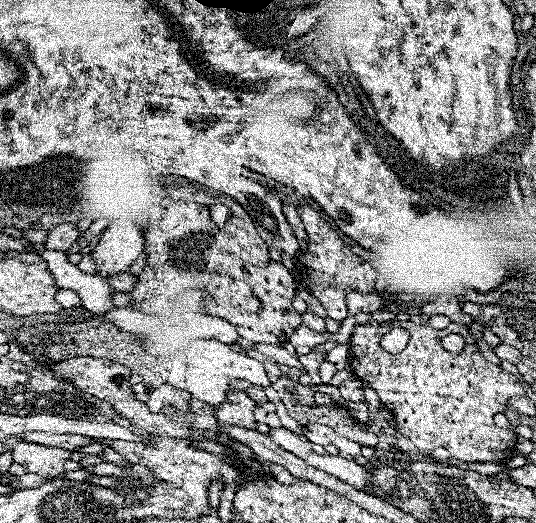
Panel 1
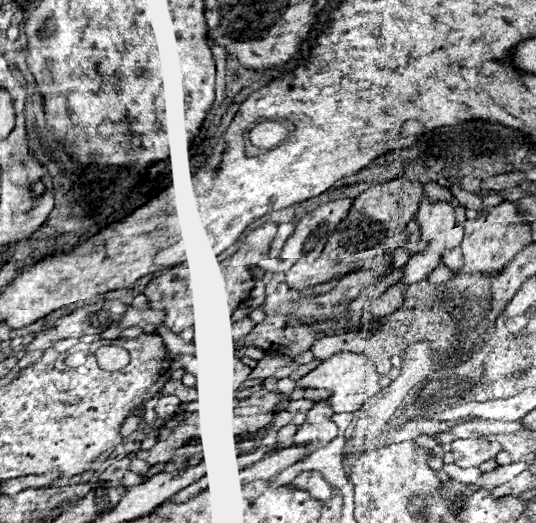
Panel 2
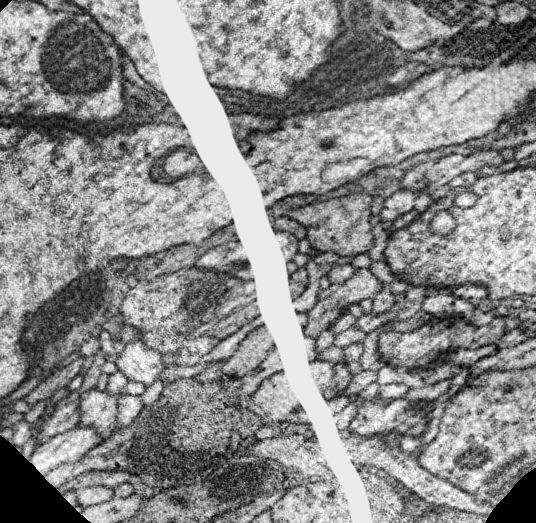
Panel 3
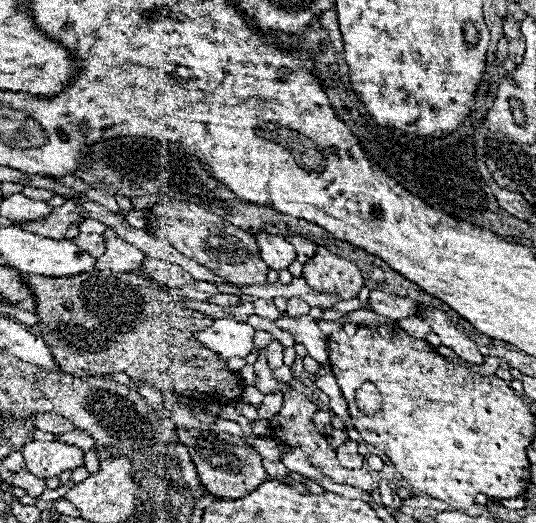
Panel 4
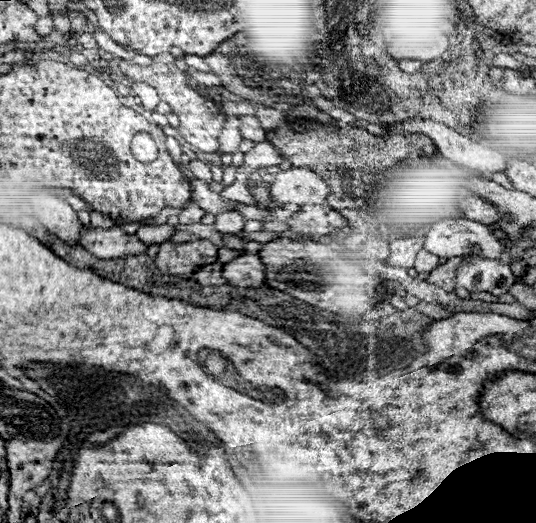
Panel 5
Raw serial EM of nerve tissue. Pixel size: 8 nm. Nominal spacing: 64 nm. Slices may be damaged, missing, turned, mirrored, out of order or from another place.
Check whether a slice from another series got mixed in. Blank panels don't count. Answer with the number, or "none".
none

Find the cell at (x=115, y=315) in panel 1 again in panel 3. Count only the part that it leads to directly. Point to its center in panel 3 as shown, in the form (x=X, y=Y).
(x=213, y=369)

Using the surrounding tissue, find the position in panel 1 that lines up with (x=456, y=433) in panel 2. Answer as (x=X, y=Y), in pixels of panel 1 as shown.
(x=59, y=443)

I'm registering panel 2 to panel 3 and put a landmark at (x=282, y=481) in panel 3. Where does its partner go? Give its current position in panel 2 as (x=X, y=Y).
(x=402, y=426)

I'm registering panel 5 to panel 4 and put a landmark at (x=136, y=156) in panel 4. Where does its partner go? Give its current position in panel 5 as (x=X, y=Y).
(x=395, y=351)

